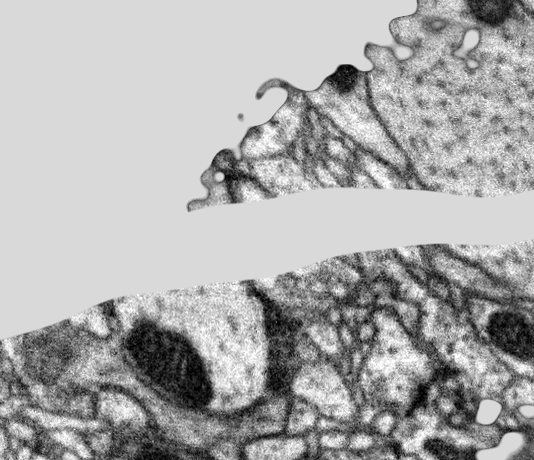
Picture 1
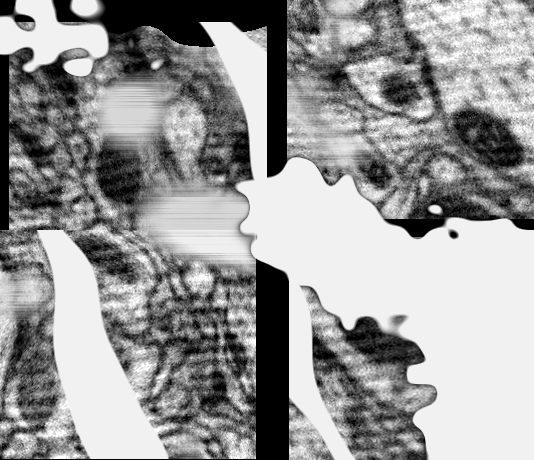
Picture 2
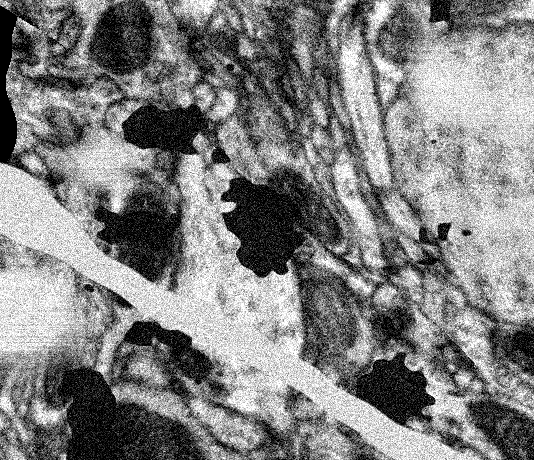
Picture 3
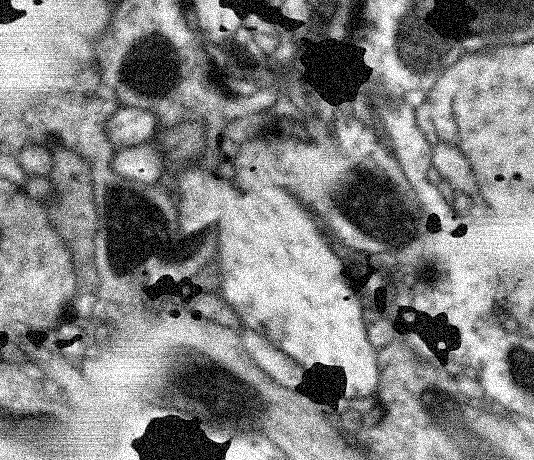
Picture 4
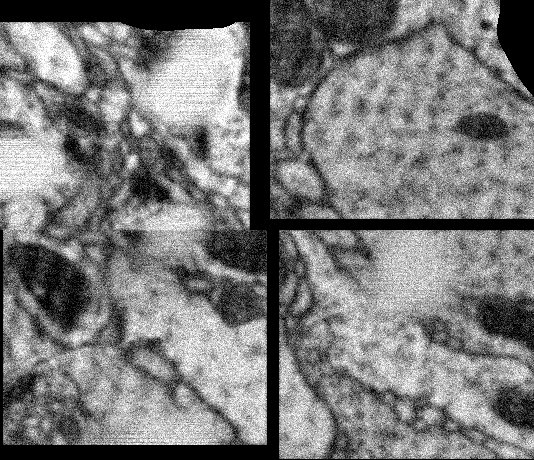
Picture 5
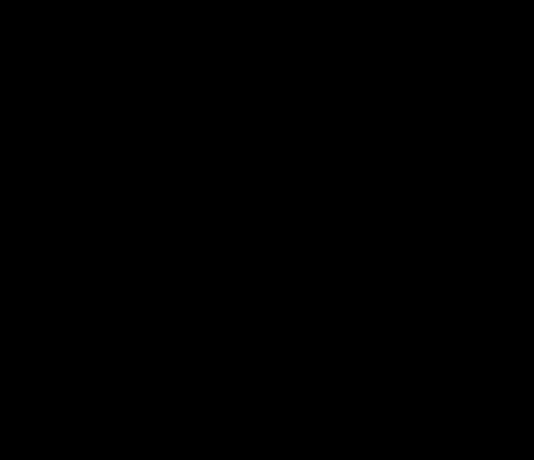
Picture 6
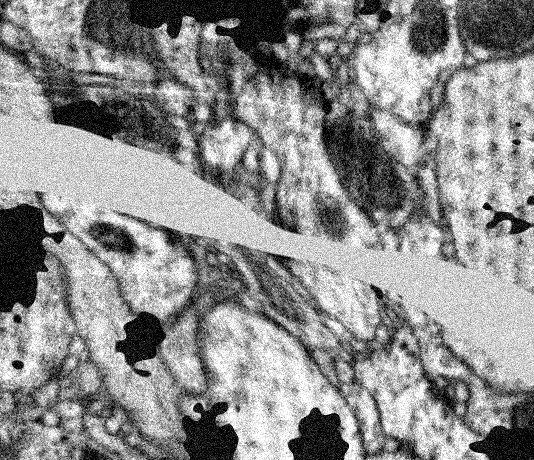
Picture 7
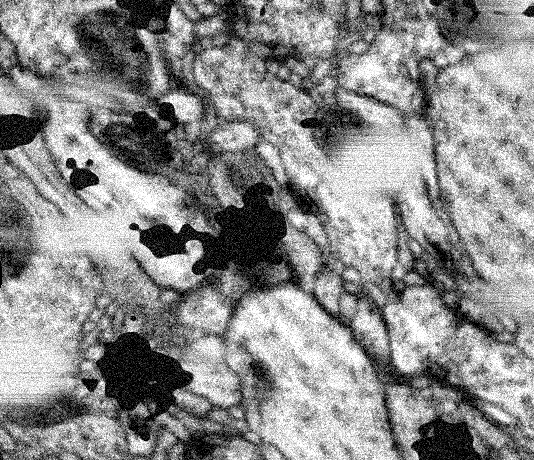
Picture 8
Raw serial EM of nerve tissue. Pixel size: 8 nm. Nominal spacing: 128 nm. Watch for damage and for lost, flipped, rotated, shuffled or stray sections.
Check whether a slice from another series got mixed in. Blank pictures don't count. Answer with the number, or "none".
none

